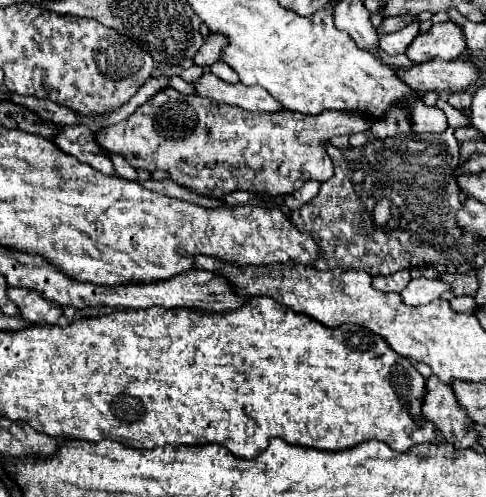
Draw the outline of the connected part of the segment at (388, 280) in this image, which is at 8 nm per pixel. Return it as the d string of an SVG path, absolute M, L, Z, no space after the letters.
M399 270L395 274L389 276L373 276L373 288L381 290L381 292L401 292L405 288L405 284L409 284L411 276L409 270Z

